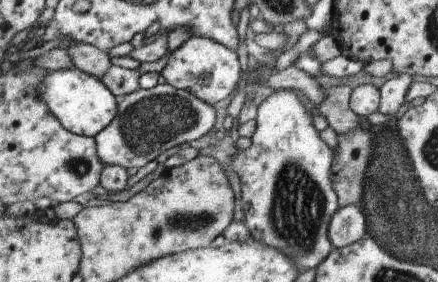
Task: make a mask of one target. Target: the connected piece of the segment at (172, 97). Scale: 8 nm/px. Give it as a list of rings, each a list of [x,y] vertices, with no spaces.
[[[169,83],[158,84],[152,89],[139,88],[118,104],[115,118],[94,136],[96,155],[103,166],[141,168],[165,150],[207,134],[214,124],[214,108],[188,90]]]

